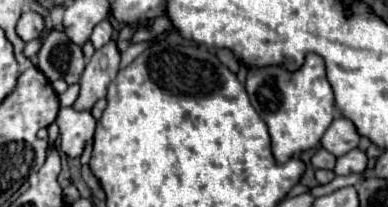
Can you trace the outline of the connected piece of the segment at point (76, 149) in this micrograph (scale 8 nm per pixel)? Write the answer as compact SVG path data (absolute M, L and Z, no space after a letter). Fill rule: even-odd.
M63 107L55 123L59 125L61 149L67 153L67 157L81 157L83 149L95 133L95 119L91 117L91 111L75 111L71 107Z

